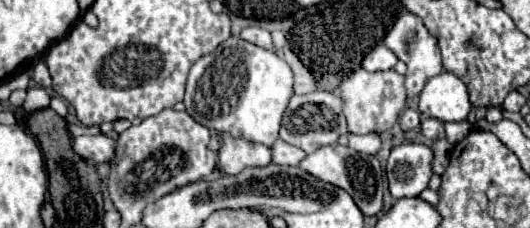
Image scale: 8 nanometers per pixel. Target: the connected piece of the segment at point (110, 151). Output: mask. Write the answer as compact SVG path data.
M84 135L72 139L72 149L82 159L94 161L94 163L110 163L114 157L114 141L108 135Z

